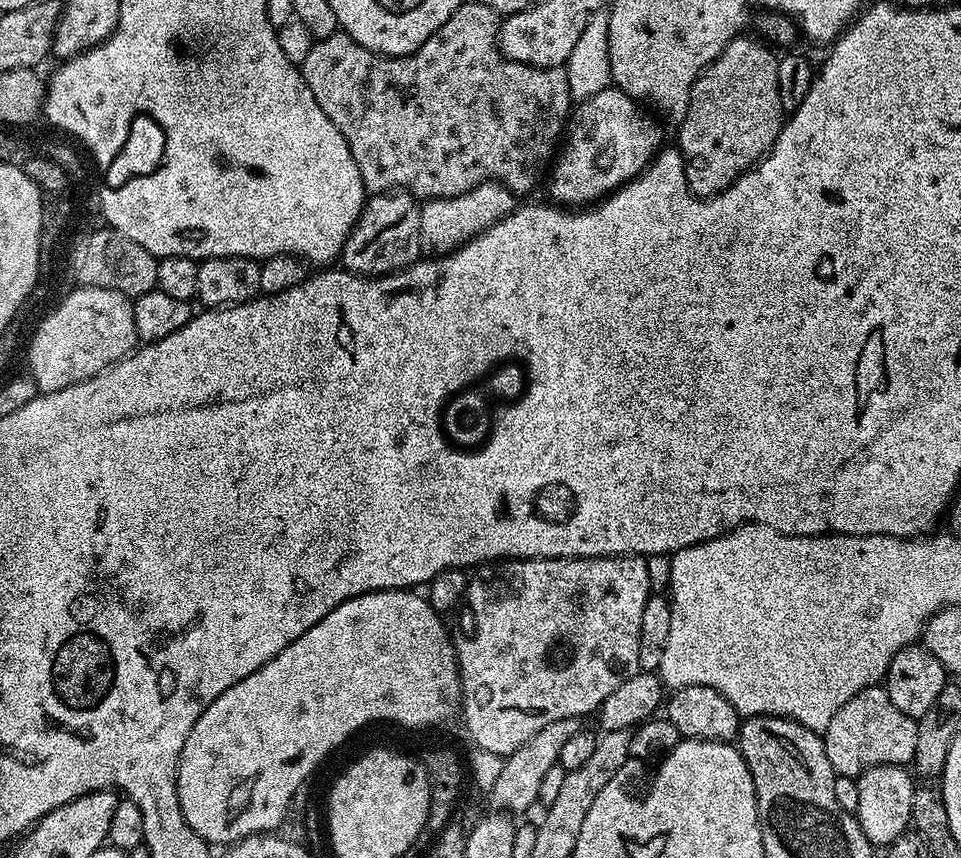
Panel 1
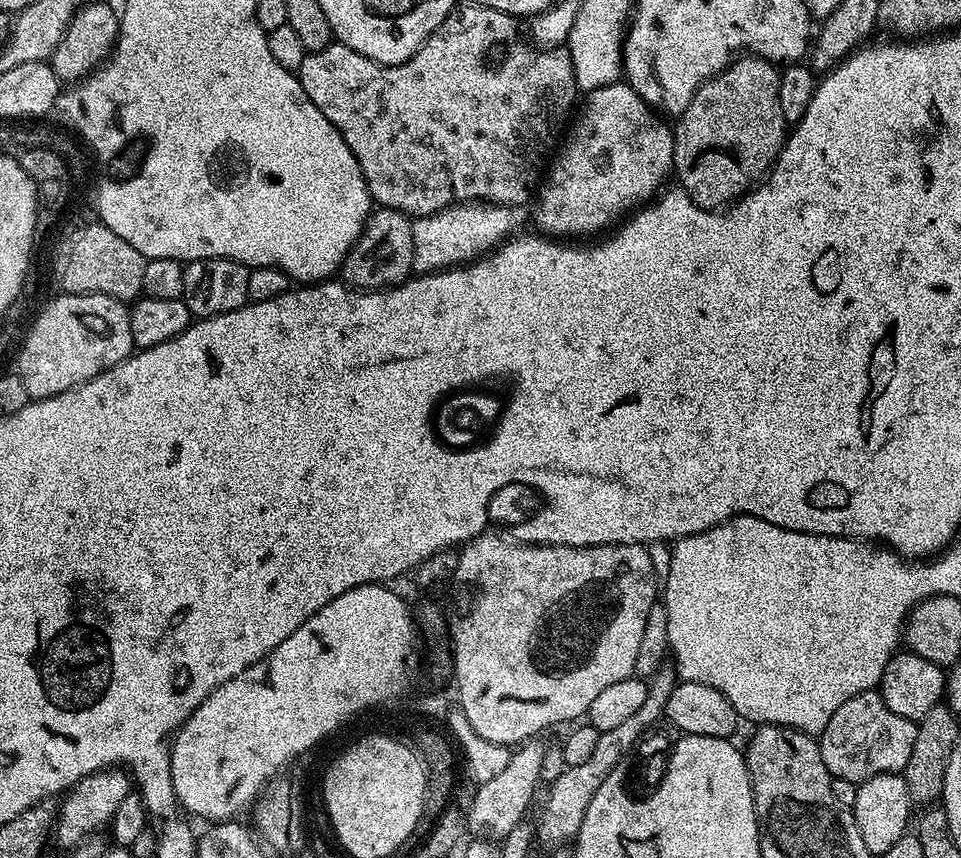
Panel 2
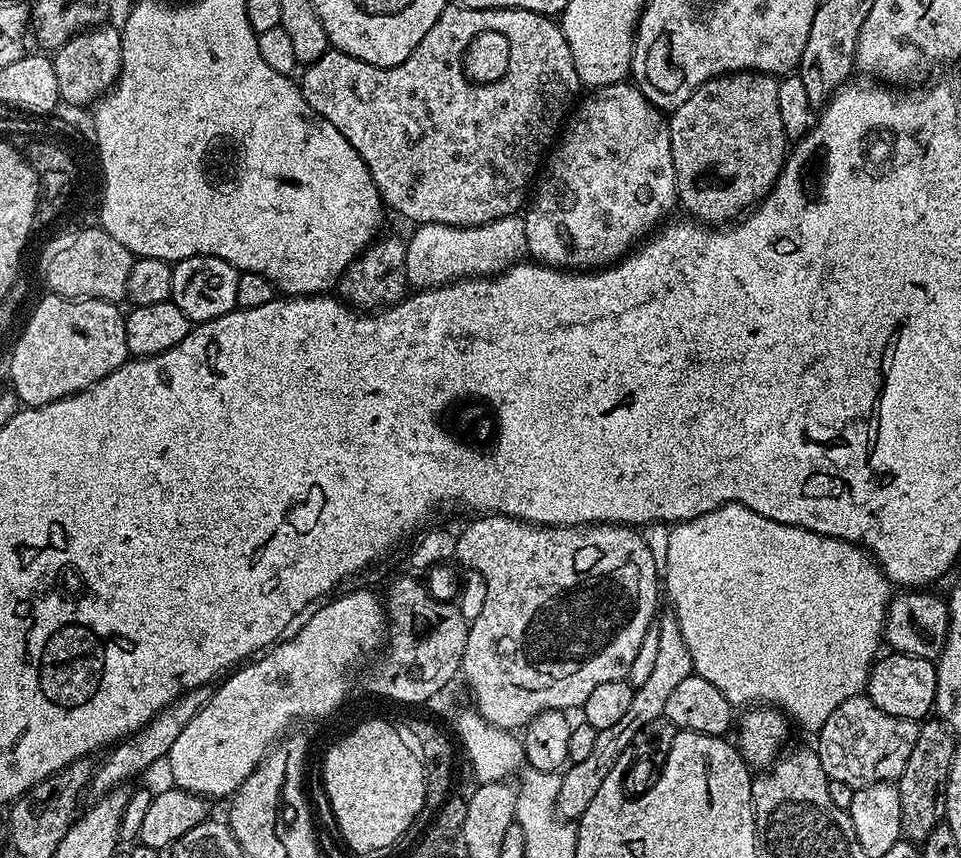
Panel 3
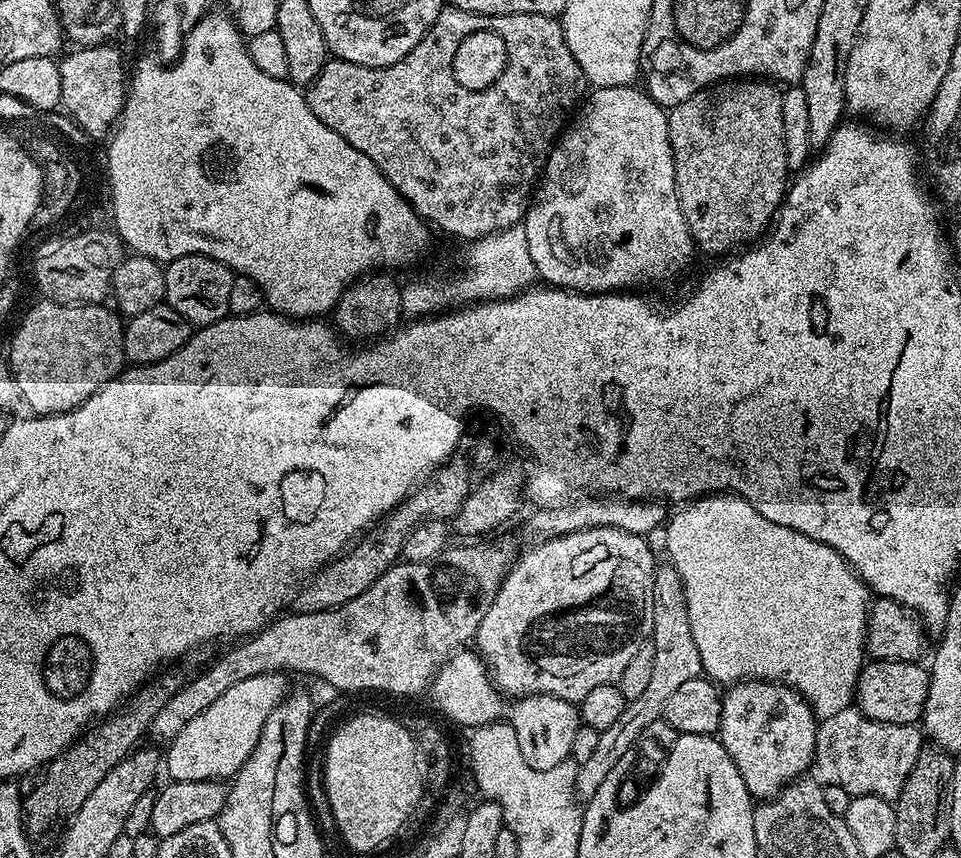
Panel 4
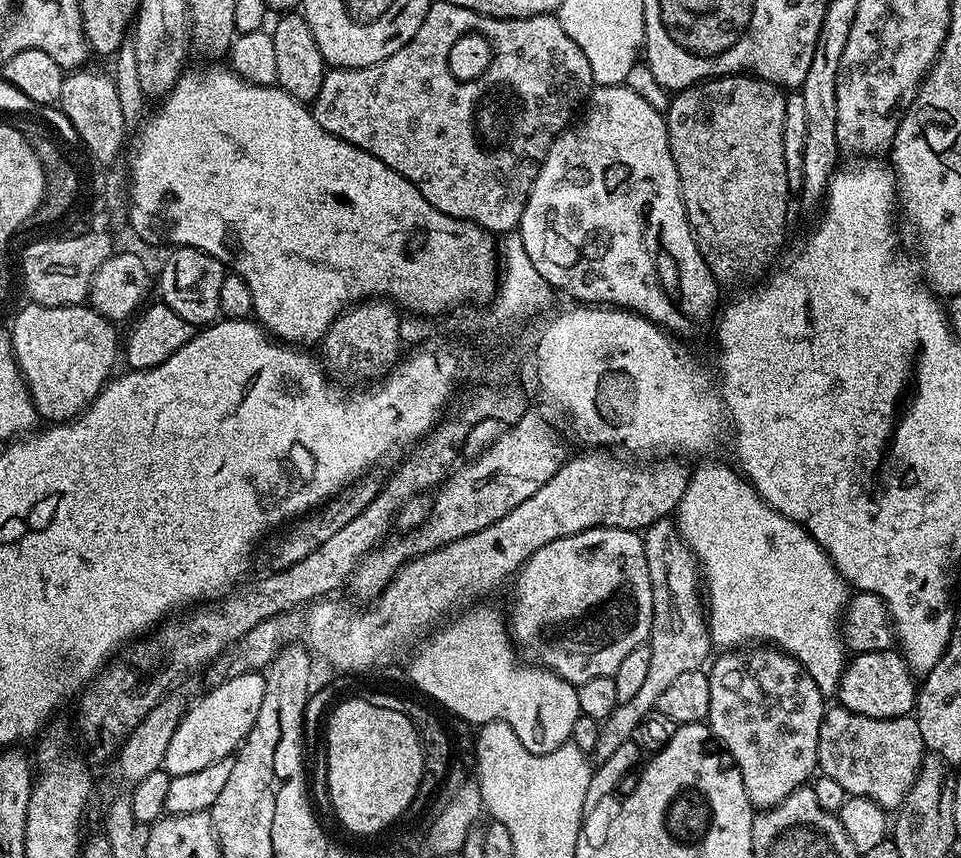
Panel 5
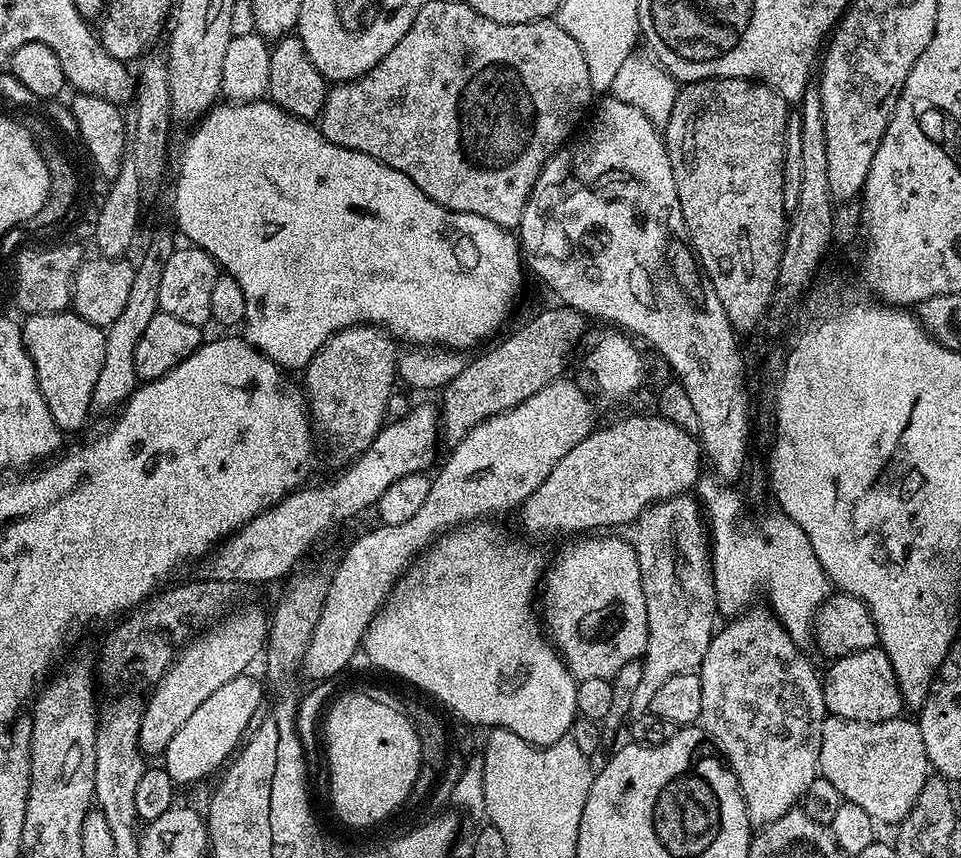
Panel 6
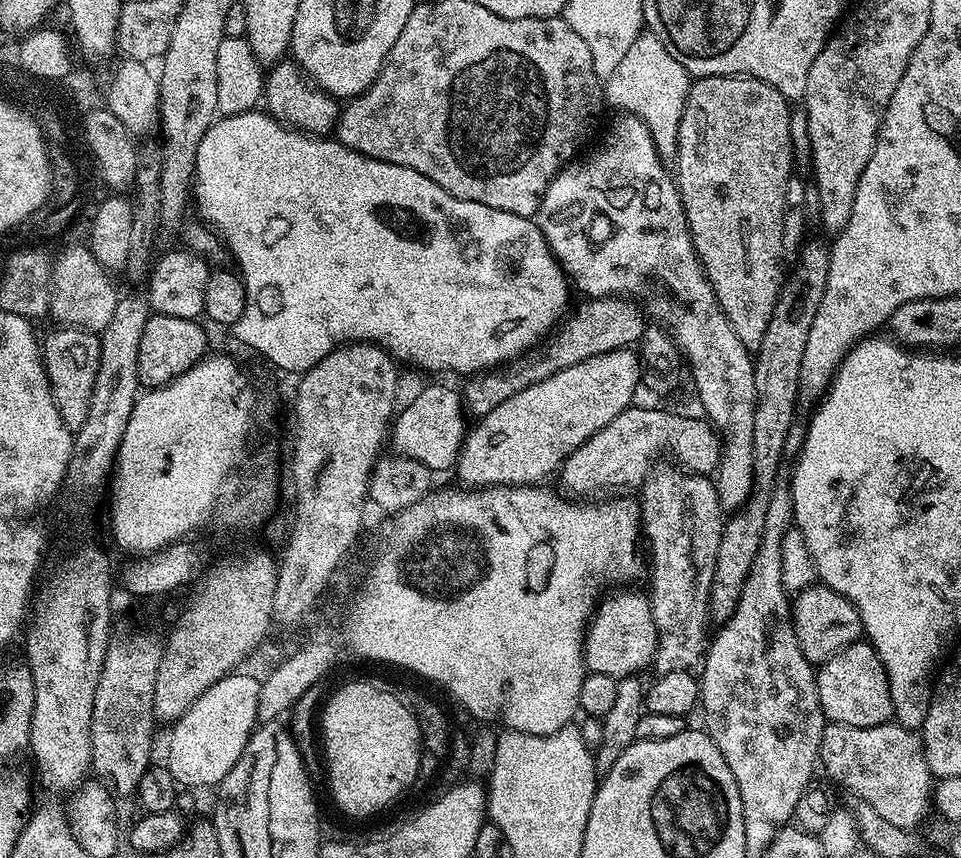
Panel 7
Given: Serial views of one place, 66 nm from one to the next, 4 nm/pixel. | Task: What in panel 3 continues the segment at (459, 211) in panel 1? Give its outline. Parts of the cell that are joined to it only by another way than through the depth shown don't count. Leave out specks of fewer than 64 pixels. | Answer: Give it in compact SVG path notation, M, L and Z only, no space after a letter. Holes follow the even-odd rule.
M523 215L498 218L482 226L458 228L445 224L422 224L415 229L412 237L407 237L406 243L406 278L413 289L439 288L441 284L455 284L458 280L469 278L491 278L499 276L507 268L513 268L521 263L528 252L526 242L526 226Z

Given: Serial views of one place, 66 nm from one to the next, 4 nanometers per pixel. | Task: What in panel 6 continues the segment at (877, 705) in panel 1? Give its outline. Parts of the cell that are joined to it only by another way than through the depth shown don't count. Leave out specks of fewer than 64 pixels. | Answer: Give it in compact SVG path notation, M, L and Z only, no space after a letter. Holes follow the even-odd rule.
M829 714L822 722L819 775L826 777L847 803L860 804L881 825L903 822L930 775L920 725L915 719L904 719L854 722Z

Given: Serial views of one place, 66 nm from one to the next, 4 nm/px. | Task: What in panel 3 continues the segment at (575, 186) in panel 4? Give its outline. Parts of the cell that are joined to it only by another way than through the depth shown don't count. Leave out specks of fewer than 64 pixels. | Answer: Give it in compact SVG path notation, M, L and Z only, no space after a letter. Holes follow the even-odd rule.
M628 82L607 84L605 88L587 94L584 101L579 101L580 109L578 104L567 117L562 135L551 149L534 195L523 213L528 252L550 268L599 270L609 267L633 251L634 245L643 241L661 221L671 217L672 207L675 209L678 204L672 143L665 113Z

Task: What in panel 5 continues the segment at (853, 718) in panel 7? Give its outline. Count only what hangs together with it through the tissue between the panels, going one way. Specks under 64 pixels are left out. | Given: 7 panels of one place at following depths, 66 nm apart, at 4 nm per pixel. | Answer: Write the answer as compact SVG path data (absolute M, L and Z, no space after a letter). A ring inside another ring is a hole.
M899 651L858 652L845 663L838 685L839 707L866 718L893 720L907 716L915 709L918 680Z

